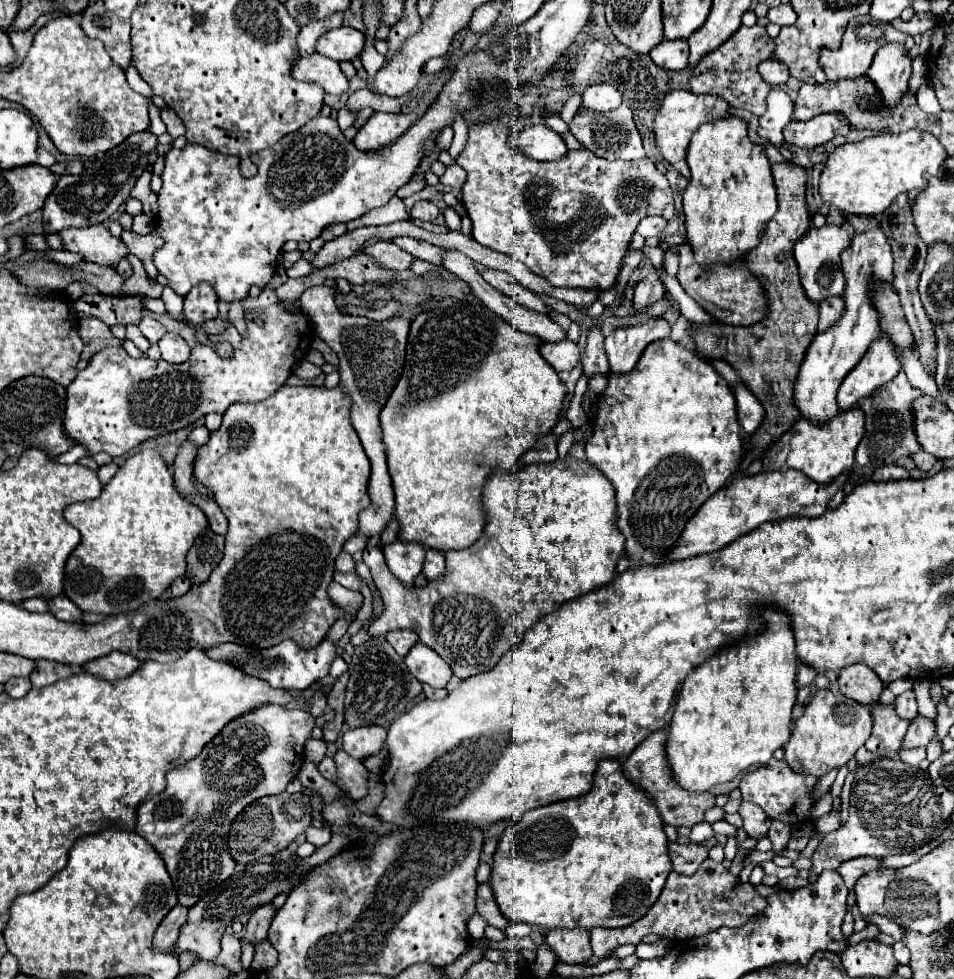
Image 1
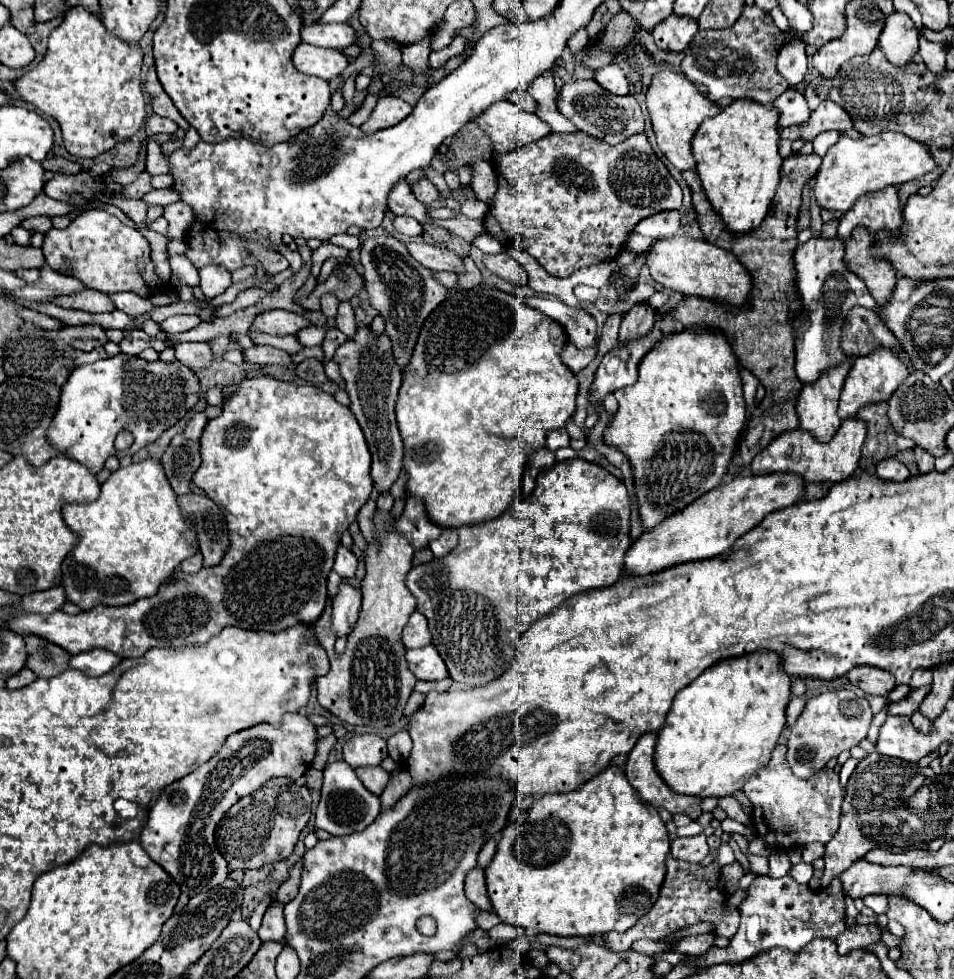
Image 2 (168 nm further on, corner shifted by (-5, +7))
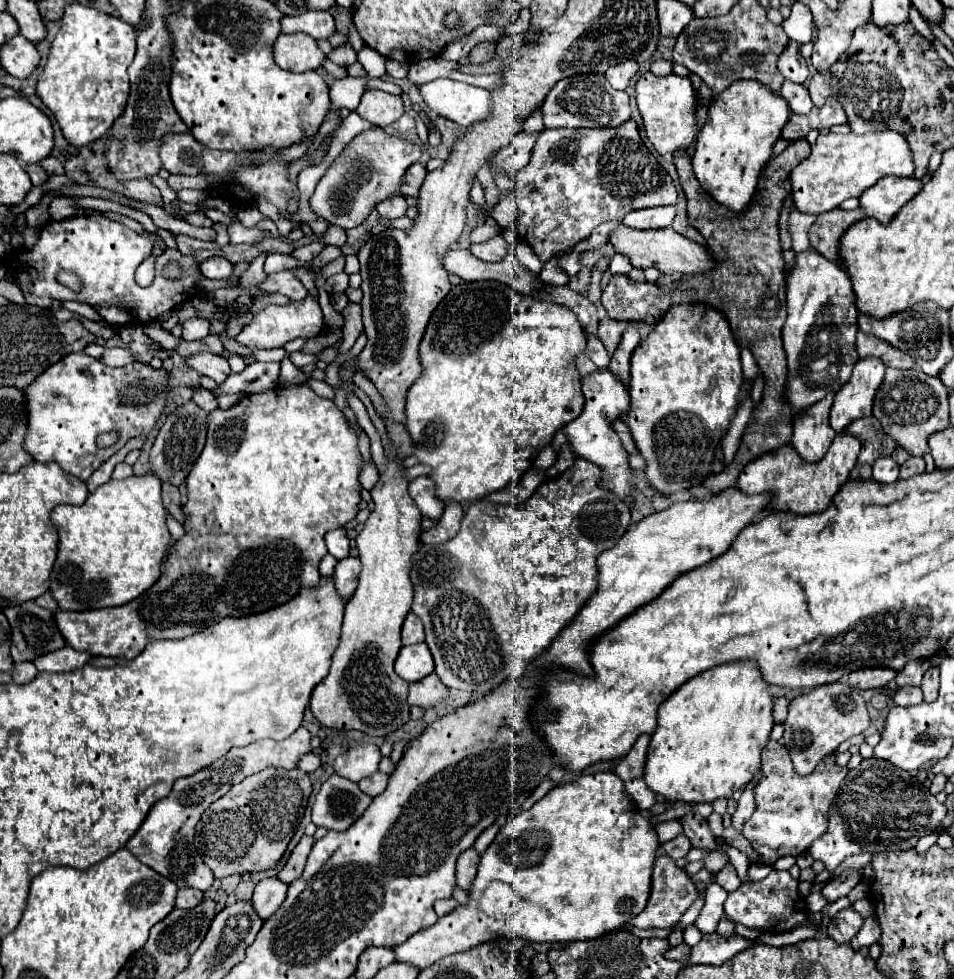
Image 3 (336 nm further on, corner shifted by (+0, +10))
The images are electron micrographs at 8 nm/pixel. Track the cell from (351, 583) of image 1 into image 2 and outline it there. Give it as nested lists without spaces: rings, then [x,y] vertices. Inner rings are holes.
[[[339,545],[339,549],[337,549],[335,571],[343,579],[353,579],[355,577],[355,571],[357,571],[357,557],[351,551],[347,551],[343,545]]]

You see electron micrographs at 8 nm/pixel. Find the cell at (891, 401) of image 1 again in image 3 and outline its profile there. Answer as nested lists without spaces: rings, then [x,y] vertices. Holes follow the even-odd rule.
[[[874,416],[854,420],[844,432],[858,436],[858,440],[862,444],[862,450],[858,456],[860,464],[872,464],[880,456],[890,456],[892,450],[896,448],[896,442],[882,432],[880,422]]]

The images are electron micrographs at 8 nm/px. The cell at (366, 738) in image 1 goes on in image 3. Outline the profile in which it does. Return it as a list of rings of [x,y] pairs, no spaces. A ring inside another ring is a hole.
[[[362,742],[350,748],[348,752],[344,752],[342,756],[338,756],[334,762],[334,770],[338,776],[346,780],[360,782],[362,778],[368,778],[378,770],[378,762],[380,762],[378,746],[370,742]]]

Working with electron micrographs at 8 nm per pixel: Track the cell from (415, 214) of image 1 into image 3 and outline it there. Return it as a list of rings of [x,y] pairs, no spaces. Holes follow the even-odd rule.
[[[412,164],[402,178],[402,194],[404,196],[416,196],[424,178],[426,178],[426,172],[428,170],[422,164]]]

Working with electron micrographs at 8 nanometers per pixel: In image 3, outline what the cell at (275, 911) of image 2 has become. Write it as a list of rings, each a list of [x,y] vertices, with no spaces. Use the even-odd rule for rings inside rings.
[[[278,878],[260,880],[256,884],[254,896],[252,896],[252,902],[254,902],[254,908],[256,908],[258,916],[262,920],[270,918],[270,914],[274,914],[280,908],[280,904],[284,902],[286,892],[288,892],[288,884],[278,880]]]

